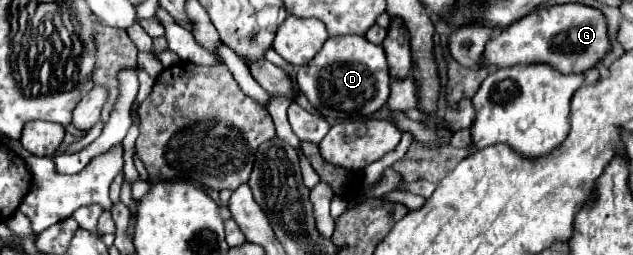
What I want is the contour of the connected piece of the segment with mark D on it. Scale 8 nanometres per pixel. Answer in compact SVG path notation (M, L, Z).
M364 36L328 38L314 60L298 70L296 82L310 104L332 120L370 116L386 104L390 94L386 54L382 46L368 42Z

